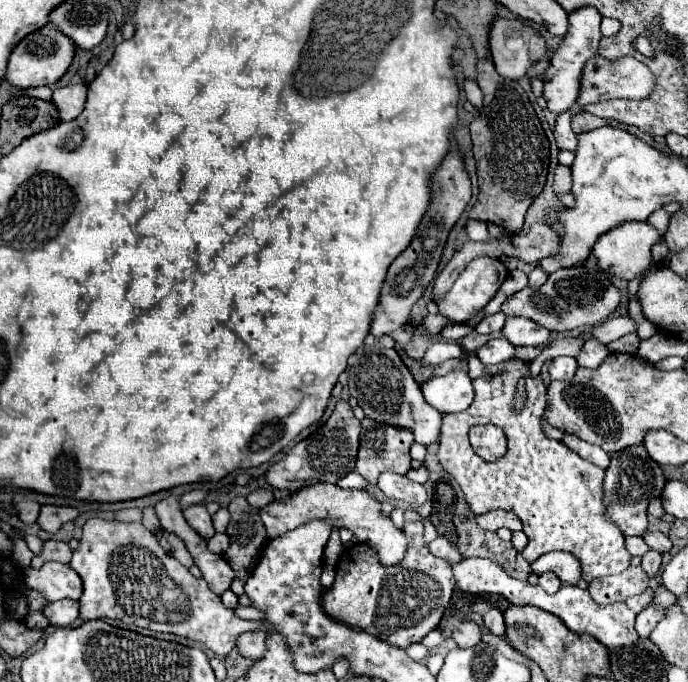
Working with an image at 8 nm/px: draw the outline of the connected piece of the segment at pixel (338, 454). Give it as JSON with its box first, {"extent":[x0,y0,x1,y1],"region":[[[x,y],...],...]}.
{"extent":[266,401,360,491],"region":[[[340,401],[332,411],[330,419],[318,427],[310,437],[296,443],[278,463],[274,463],[268,473],[266,481],[276,489],[296,491],[306,483],[336,483],[346,473],[354,471],[358,443],[360,443],[360,421],[354,417],[352,407],[346,401]]]}

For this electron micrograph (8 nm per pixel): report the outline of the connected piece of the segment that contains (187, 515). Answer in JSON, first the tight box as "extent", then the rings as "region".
{"extent":[184,503,216,539],"region":[[[202,503],[184,509],[184,519],[186,519],[186,523],[188,523],[196,533],[200,533],[204,539],[210,539],[210,537],[216,533],[214,527],[212,527],[212,521],[210,521],[210,513],[206,511],[206,507],[204,507]]]}

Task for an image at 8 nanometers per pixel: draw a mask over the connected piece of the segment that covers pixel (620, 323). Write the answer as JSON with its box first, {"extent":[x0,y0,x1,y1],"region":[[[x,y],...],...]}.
{"extent":[592,315,636,345],"region":[[[620,315],[620,317],[608,318],[604,323],[596,325],[592,329],[594,337],[598,341],[602,341],[604,345],[608,345],[610,341],[614,339],[620,339],[622,335],[628,335],[628,333],[634,333],[636,331],[636,321],[632,321],[628,315]]]}

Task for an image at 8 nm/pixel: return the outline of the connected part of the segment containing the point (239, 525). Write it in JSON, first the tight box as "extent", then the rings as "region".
{"extent":[224,497,266,595],"region":[[[236,497],[228,511],[232,515],[232,521],[228,525],[228,537],[230,547],[226,549],[224,557],[228,565],[234,569],[236,577],[232,581],[232,591],[236,595],[244,593],[246,575],[250,575],[250,567],[256,561],[256,555],[260,555],[262,545],[266,545],[266,529],[258,517],[258,509],[254,509],[246,497]]]}

